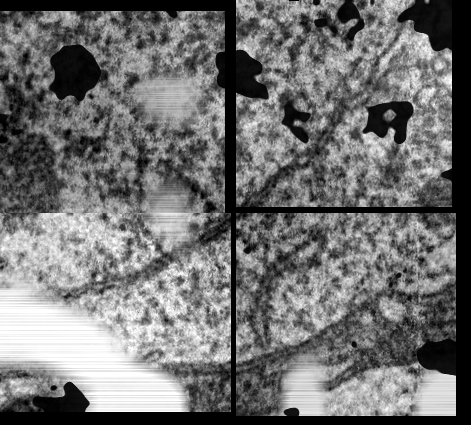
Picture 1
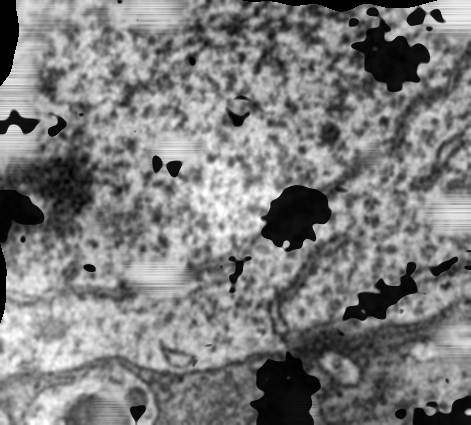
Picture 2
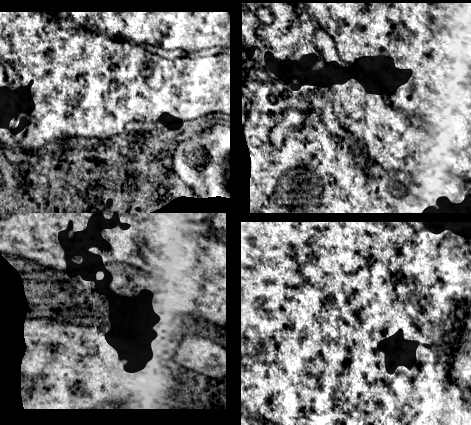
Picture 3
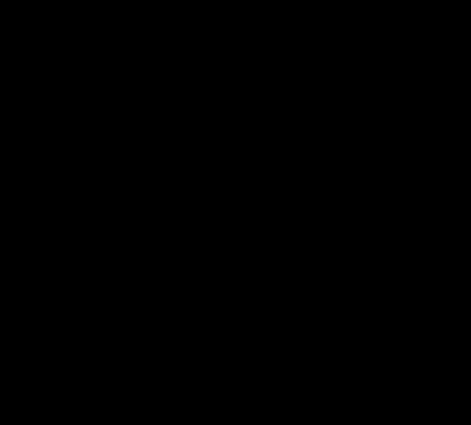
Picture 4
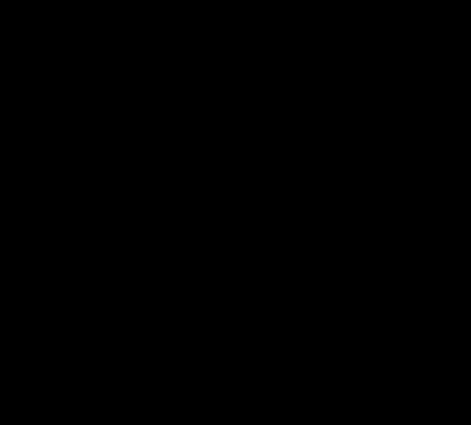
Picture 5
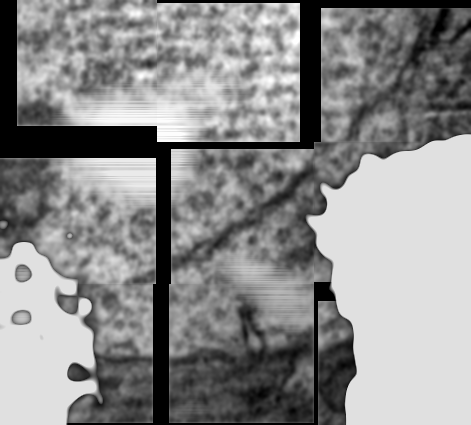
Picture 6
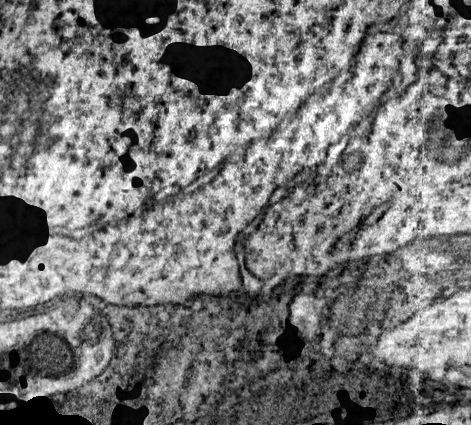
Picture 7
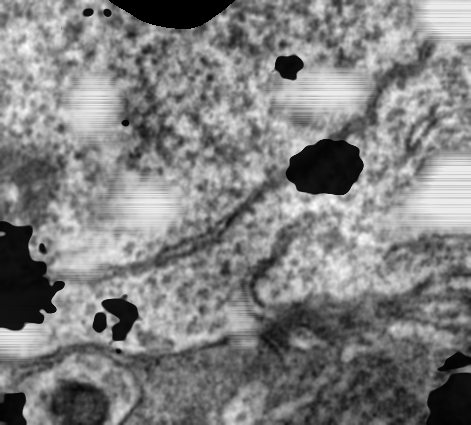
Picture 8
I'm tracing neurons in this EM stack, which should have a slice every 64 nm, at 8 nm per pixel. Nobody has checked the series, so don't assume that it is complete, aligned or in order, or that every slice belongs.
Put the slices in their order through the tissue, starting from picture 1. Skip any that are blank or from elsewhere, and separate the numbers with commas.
1, 3, 6, 7, 2, 8

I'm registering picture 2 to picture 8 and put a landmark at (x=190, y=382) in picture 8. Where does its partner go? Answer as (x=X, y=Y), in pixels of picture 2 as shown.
(x=213, y=399)

